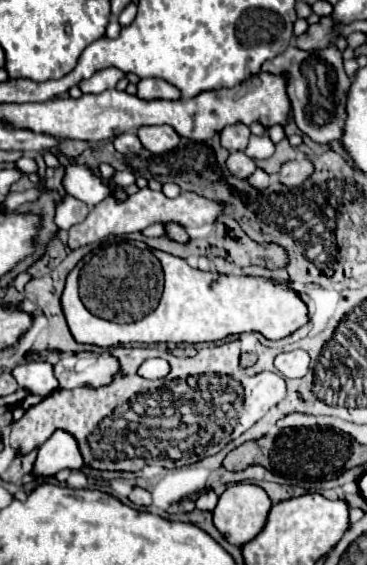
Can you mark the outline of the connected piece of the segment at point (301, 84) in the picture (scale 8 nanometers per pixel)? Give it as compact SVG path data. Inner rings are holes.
M290 48L284 54L266 60L262 64L264 72L288 72L290 70L290 100L294 122L314 142L328 146L334 140L342 140L344 124L346 124L346 104L350 94L350 80L342 66L342 52L338 48L322 48L322 50L296 50Z

